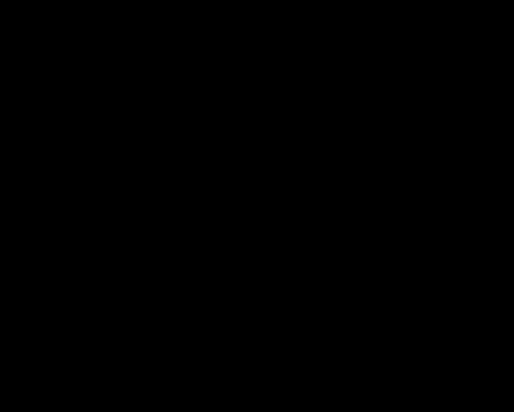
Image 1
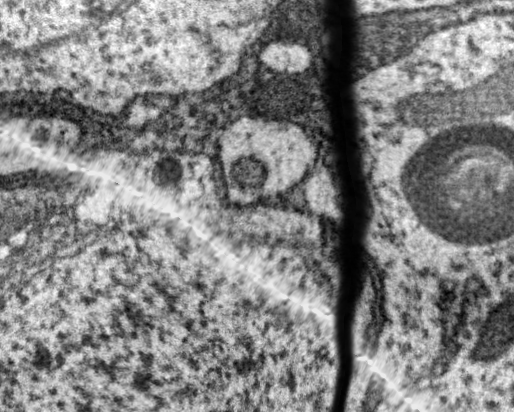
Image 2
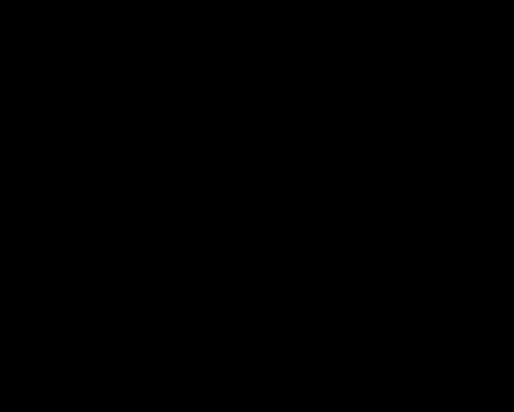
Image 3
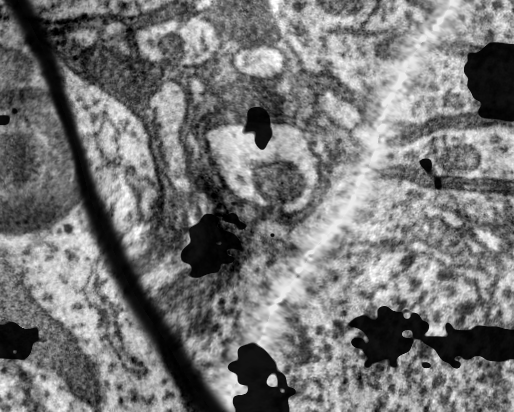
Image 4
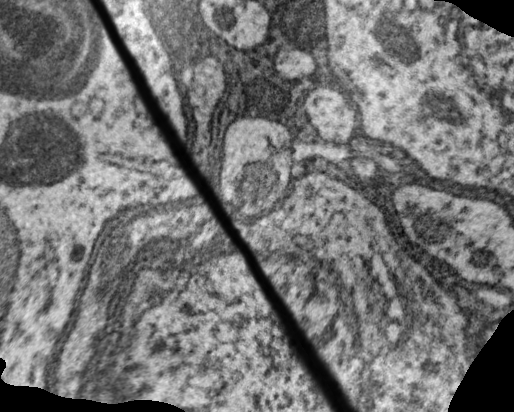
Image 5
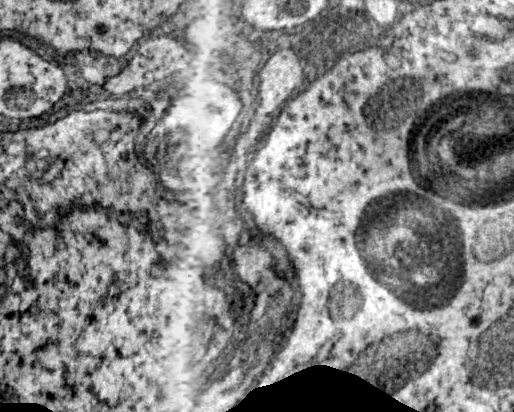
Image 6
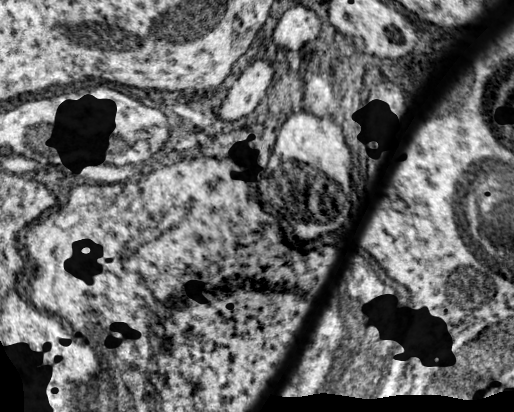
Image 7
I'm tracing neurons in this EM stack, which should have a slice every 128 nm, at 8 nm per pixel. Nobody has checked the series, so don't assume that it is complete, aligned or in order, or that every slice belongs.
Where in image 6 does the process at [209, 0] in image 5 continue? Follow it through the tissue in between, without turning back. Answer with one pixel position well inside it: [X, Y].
[274, 3]

